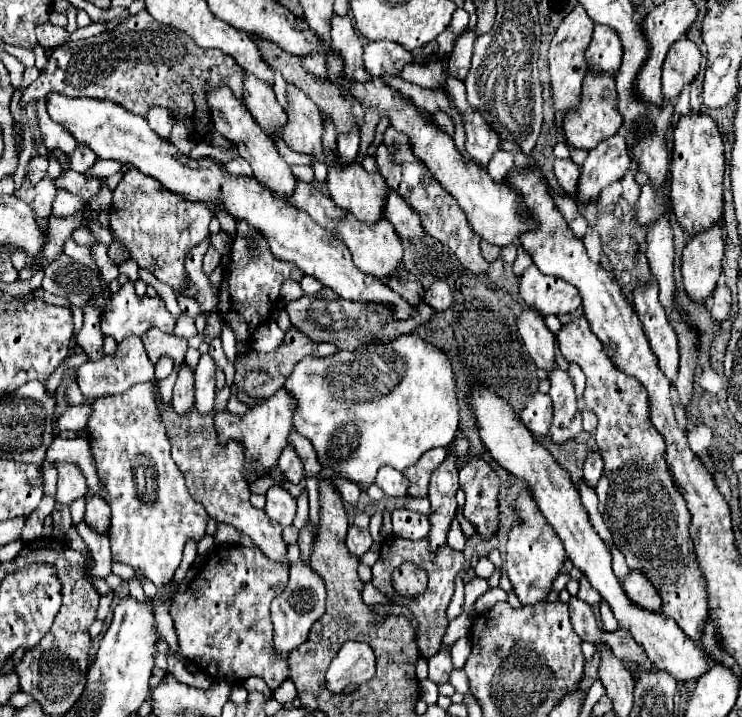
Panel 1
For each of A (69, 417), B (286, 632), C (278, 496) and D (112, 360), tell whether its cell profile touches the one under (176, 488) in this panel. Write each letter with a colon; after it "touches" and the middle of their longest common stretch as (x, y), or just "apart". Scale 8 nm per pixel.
A: touches (90, 411)
B: apart
C: apart
D: touches (120, 392)

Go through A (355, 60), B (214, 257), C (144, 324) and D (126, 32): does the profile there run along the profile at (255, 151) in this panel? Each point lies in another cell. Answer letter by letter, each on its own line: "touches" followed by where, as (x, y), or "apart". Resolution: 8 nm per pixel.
A: apart
B: apart
C: apart
D: touches (214, 88)

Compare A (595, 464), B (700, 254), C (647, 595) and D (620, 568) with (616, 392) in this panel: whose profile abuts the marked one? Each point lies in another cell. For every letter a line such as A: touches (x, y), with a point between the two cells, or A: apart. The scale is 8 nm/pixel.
A: touches (603, 467)
B: apart
C: touches (651, 584)
D: touches (622, 555)

